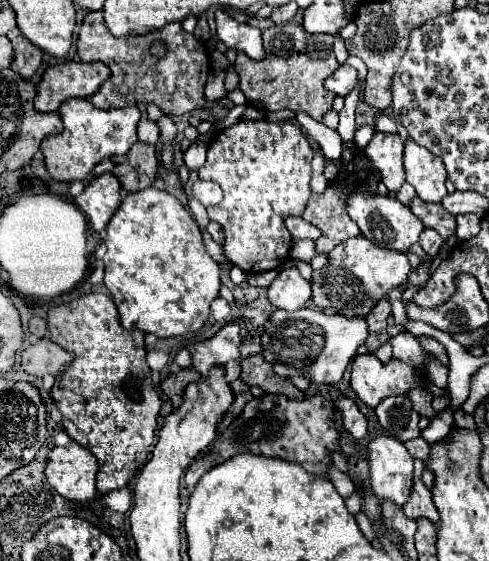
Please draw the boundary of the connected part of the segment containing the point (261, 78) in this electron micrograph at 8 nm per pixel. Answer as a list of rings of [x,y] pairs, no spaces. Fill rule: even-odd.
[[[297,23],[271,25],[263,31],[263,43],[267,57],[263,61],[253,61],[247,55],[237,55],[235,71],[239,73],[239,89],[247,97],[251,107],[261,111],[305,111],[315,121],[321,121],[333,107],[335,93],[323,87],[325,77],[335,73],[339,67],[333,55],[333,35],[311,35]]]

